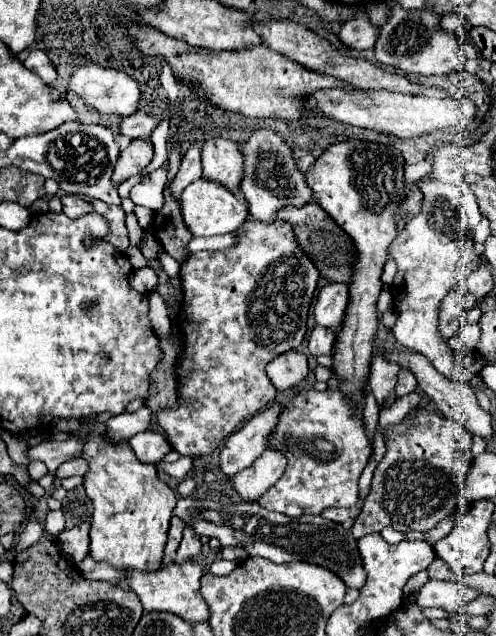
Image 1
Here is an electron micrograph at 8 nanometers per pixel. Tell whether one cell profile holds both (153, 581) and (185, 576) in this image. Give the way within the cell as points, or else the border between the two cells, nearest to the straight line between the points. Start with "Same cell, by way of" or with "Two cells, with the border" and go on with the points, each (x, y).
Same cell, by way of (169, 580)

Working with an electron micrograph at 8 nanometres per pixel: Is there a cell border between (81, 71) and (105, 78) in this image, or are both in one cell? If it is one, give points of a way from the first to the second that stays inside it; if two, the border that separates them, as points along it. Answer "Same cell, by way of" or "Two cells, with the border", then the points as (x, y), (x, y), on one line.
Same cell, by way of (92, 77)

